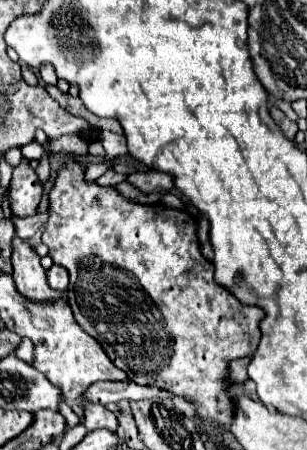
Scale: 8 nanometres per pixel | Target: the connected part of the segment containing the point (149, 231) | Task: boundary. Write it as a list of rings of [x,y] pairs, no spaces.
[[[67,157],[67,161],[61,165],[57,179],[53,183],[53,189],[49,193],[49,221],[47,227],[41,235],[41,241],[49,247],[49,255],[53,263],[65,267],[69,271],[69,289],[67,289],[67,303],[73,309],[73,315],[77,323],[81,325],[83,331],[87,331],[91,337],[95,337],[101,347],[105,349],[107,357],[111,363],[127,373],[131,381],[137,381],[139,385],[157,385],[161,389],[167,389],[179,397],[185,397],[197,407],[199,417],[209,425],[217,423],[219,427],[227,427],[233,421],[233,401],[227,395],[227,363],[239,357],[249,357],[257,351],[257,345],[261,341],[261,331],[259,331],[259,321],[265,317],[257,305],[241,305],[237,297],[233,297],[231,291],[227,291],[223,285],[217,285],[215,273],[213,273],[213,263],[207,261],[201,255],[199,249],[199,239],[197,239],[197,221],[195,217],[185,211],[185,209],[173,209],[165,207],[163,203],[155,205],[141,205],[135,201],[125,199],[115,187],[103,187],[97,185],[97,181],[85,181],[85,169],[79,163],[77,157]]]

